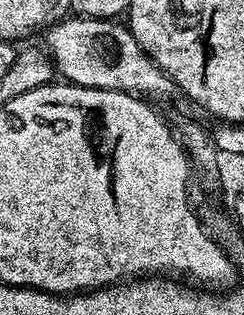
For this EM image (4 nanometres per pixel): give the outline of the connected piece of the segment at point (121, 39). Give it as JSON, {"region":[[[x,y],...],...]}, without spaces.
{"region":[[[68,16],[63,20],[47,27],[46,35],[47,34],[48,43],[46,43],[46,49],[51,57],[53,67],[55,67],[58,71],[59,77],[71,85],[89,86],[90,88],[98,88],[99,90],[124,90],[128,94],[143,96],[148,100],[156,100],[152,98],[168,98],[171,94],[175,95],[177,93],[177,88],[175,84],[172,83],[172,77],[170,77],[165,70],[156,66],[154,59],[152,59],[151,56],[141,48],[138,44],[138,40],[134,40],[134,36],[132,35],[131,30],[128,29],[127,25],[121,24],[119,21],[109,20],[106,18],[82,18],[79,16]]]}

